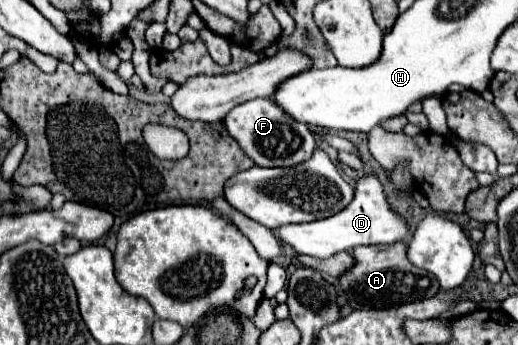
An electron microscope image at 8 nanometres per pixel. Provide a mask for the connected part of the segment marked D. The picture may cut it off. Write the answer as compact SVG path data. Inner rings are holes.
M361 176L355 186L355 198L351 204L341 210L339 214L307 224L287 224L281 226L277 232L277 238L281 244L291 244L299 254L309 254L315 258L329 258L341 250L353 250L361 244L395 244L405 242L409 236L409 224L407 220L395 212L389 202L387 194L383 190L383 184L377 176Z

